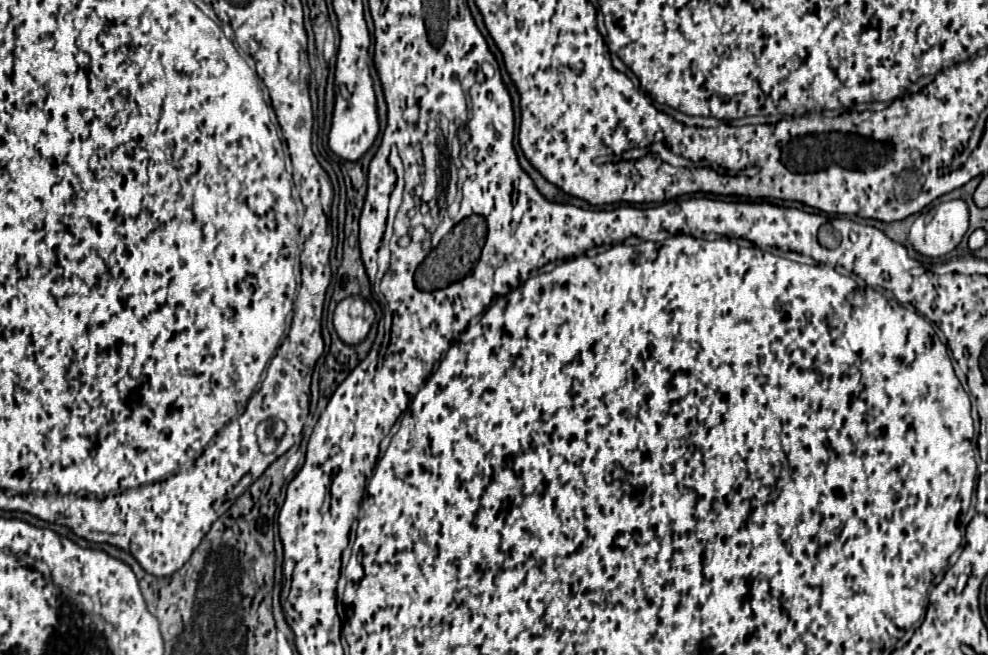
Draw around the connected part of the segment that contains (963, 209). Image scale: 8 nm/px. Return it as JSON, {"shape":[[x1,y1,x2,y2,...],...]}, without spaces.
{"shape":[[965,200,942,202,917,216,909,231,909,242,923,256,930,258,944,256,959,246,961,238,967,232,967,222,969,210]]}

